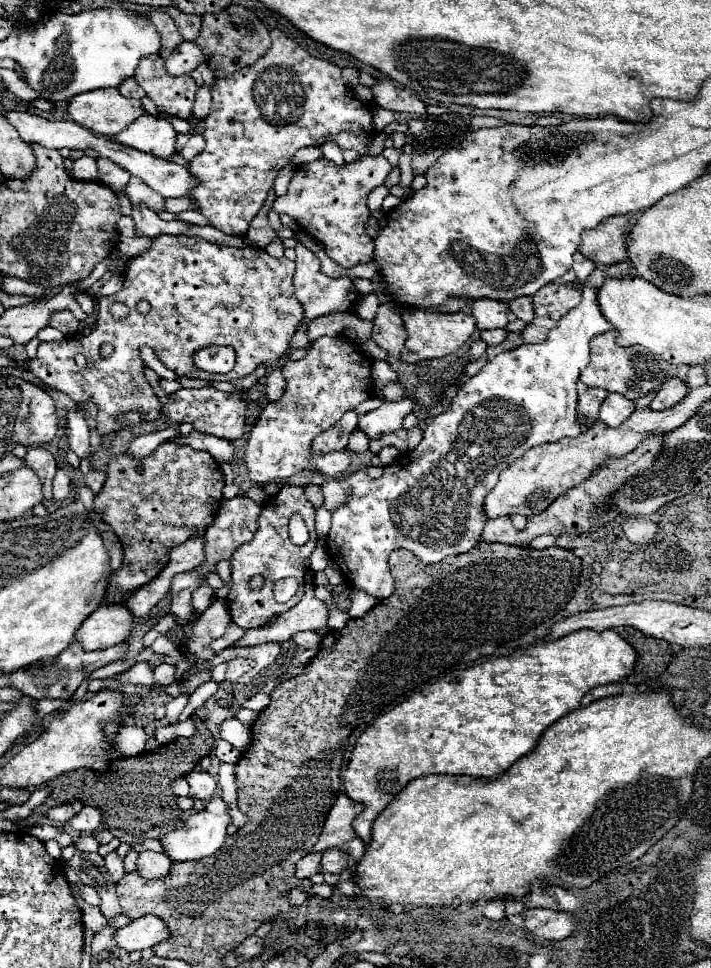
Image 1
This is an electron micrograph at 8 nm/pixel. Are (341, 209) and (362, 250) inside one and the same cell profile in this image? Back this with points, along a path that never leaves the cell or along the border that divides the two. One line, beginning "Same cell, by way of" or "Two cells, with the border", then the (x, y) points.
Same cell, by way of (354, 241)

